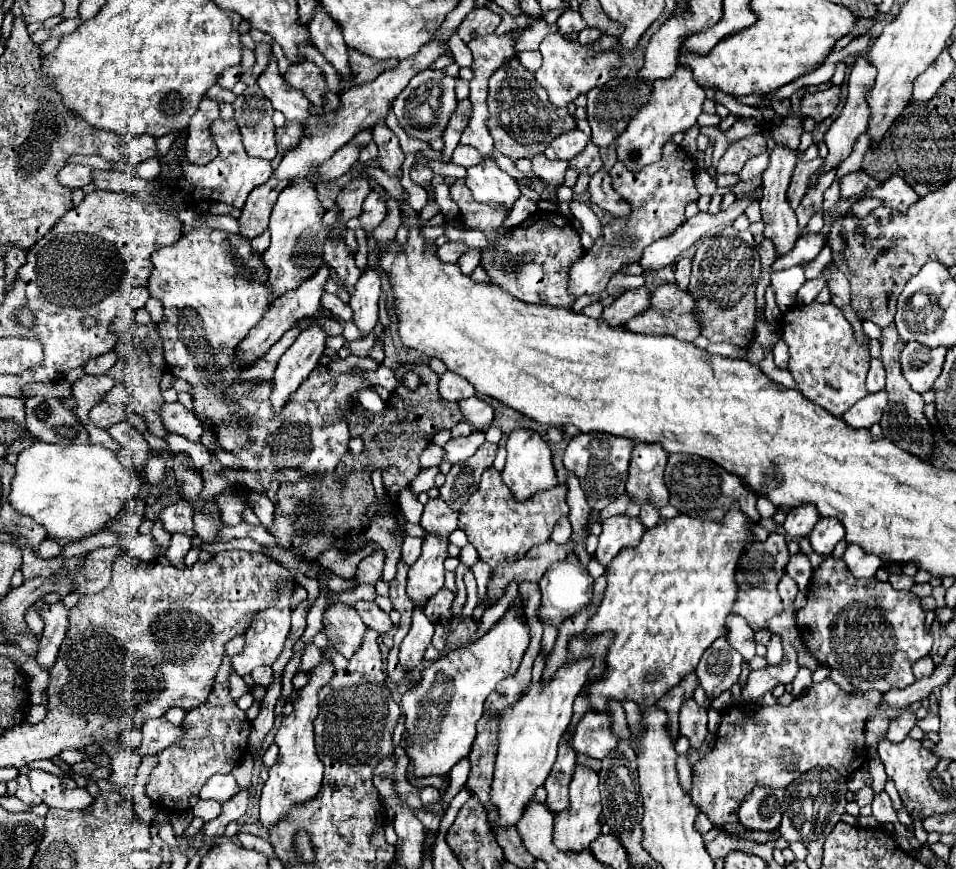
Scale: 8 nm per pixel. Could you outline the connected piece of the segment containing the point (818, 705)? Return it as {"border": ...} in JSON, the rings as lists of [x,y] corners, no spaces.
{"border":[[[823,681],[813,683],[807,693],[797,697],[787,707],[779,703],[772,707],[758,706],[754,710],[746,709],[747,715],[737,721],[723,719],[715,735],[717,737],[715,747],[693,765],[693,789],[691,789],[693,801],[701,807],[701,811],[711,819],[715,827],[723,827],[725,823],[739,823],[737,817],[739,805],[755,787],[785,789],[791,781],[795,781],[801,773],[805,773],[811,767],[835,767],[839,773],[843,773],[843,777],[847,777],[865,763],[863,729],[867,717],[871,715],[871,709],[879,705],[879,697],[881,693],[873,689],[867,693],[849,695],[833,681]]]}

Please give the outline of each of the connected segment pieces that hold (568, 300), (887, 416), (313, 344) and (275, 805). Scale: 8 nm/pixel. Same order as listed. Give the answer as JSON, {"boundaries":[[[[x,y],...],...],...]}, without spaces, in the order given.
{"boundaries":[[[[457,179],[451,185],[451,199],[457,203],[461,223],[465,227],[485,233],[491,243],[495,241],[495,245],[481,249],[481,265],[491,277],[493,285],[501,287],[523,303],[573,307],[575,297],[569,297],[567,293],[567,271],[585,251],[581,247],[577,229],[567,217],[559,213],[535,211],[521,225],[505,229],[503,223],[509,217],[509,209],[505,205],[477,203],[465,185],[465,179]]],[[[887,325],[881,329],[881,361],[887,371],[887,391],[889,391],[889,403],[887,403],[887,407],[883,411],[883,419],[881,419],[883,437],[889,439],[891,443],[895,443],[897,447],[909,451],[911,455],[917,455],[917,457],[929,461],[931,449],[935,447],[935,433],[925,417],[925,411],[923,411],[925,401],[923,401],[921,393],[915,393],[911,389],[911,385],[907,383],[907,379],[903,377],[901,361],[899,361],[903,347],[905,347],[905,341],[899,337],[895,325]]],[[[321,307],[319,313],[315,315],[315,321],[311,323],[311,327],[301,331],[301,335],[295,339],[295,343],[283,353],[283,357],[277,363],[275,377],[273,377],[275,387],[273,387],[273,395],[271,395],[271,405],[273,405],[275,413],[279,413],[279,409],[283,409],[287,397],[307,379],[307,375],[315,369],[321,355],[325,353],[327,333],[317,323],[319,319],[333,319],[333,313],[325,307]]],[[[329,643],[323,649],[321,663],[309,671],[307,685],[301,687],[297,691],[297,695],[293,697],[293,701],[291,701],[293,703],[293,713],[287,715],[281,721],[281,727],[279,727],[279,731],[275,735],[275,745],[279,747],[279,757],[277,757],[277,763],[269,769],[269,779],[265,781],[265,785],[261,789],[261,799],[259,799],[259,809],[261,809],[259,819],[261,819],[261,823],[265,827],[271,827],[275,821],[279,821],[293,803],[307,801],[307,799],[315,797],[315,793],[321,787],[323,763],[321,763],[321,759],[317,757],[317,751],[315,751],[313,721],[317,717],[317,693],[335,675],[335,667],[329,661],[331,653],[335,653],[333,643]]]]}

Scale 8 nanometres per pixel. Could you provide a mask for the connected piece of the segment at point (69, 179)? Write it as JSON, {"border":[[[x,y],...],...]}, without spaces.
{"border":[[[69,163],[61,169],[61,173],[57,177],[59,177],[61,185],[65,185],[69,189],[77,189],[77,187],[83,187],[93,181],[93,167]]]}

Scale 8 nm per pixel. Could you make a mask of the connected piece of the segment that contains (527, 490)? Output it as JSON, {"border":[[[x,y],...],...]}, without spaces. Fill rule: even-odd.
{"border":[[[515,429],[509,435],[505,449],[507,449],[507,463],[505,463],[501,477],[517,501],[525,501],[525,499],[533,497],[535,493],[553,489],[557,485],[549,445],[543,441],[543,437],[539,433],[527,431],[527,429]]]}

